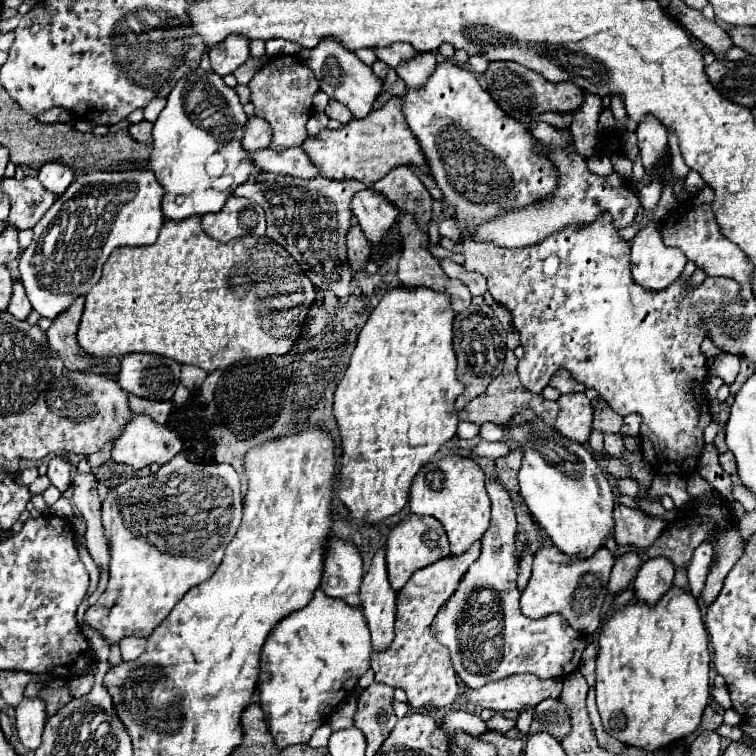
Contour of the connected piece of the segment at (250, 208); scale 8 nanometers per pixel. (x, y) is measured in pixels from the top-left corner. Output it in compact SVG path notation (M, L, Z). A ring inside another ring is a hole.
M230 197L224 203L224 209L202 217L204 231L218 239L230 241L244 235L266 235L266 217L264 209L250 199Z

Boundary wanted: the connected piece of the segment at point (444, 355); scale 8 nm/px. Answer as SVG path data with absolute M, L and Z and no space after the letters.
M400 285L386 291L358 335L350 365L334 395L334 417L338 421L342 437L342 483L338 497L350 509L356 521L378 523L402 511L408 501L408 491L414 475L446 441L456 435L458 419L476 425L484 421L506 425L506 421L516 413L518 403L520 407L532 407L546 421L546 405L558 405L556 401L548 401L542 395L532 395L528 389L524 389L516 371L518 359L514 351L508 351L504 371L492 379L482 395L474 397L456 415L454 401L464 391L464 387L456 377L456 353L452 347L454 317L456 313L452 309L452 299L446 293L436 293L428 287L410 289Z

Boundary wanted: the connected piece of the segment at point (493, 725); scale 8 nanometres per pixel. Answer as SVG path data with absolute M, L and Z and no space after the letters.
M495 714L489 721L487 721L487 726L490 730L495 730L503 734L515 725L515 721L506 719L502 714Z

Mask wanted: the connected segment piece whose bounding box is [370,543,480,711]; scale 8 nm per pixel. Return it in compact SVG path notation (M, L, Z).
M474 543L472 549L468 549L460 557L444 557L416 571L408 579L408 583L398 591L394 641L390 643L388 649L372 651L370 665L376 673L376 681L392 687L402 687L408 695L408 705L414 709L424 709L426 705L432 705L436 711L444 711L454 703L458 695L458 677L450 665L448 649L436 643L428 627L440 605L448 599L448 595L452 595L456 583L470 567L470 563L476 561L478 555L480 555L480 543Z

